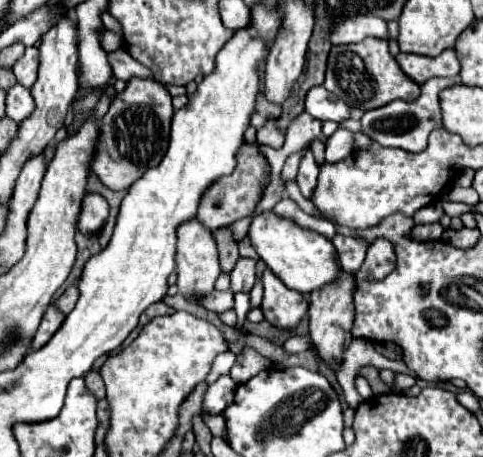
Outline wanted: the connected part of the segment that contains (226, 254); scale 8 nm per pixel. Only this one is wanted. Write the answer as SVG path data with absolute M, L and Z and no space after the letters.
M221 228L215 230L215 242L217 242L217 250L219 250L219 264L221 264L221 272L231 272L233 266L239 260L239 252L237 252L237 242L231 240L231 232L229 228Z

